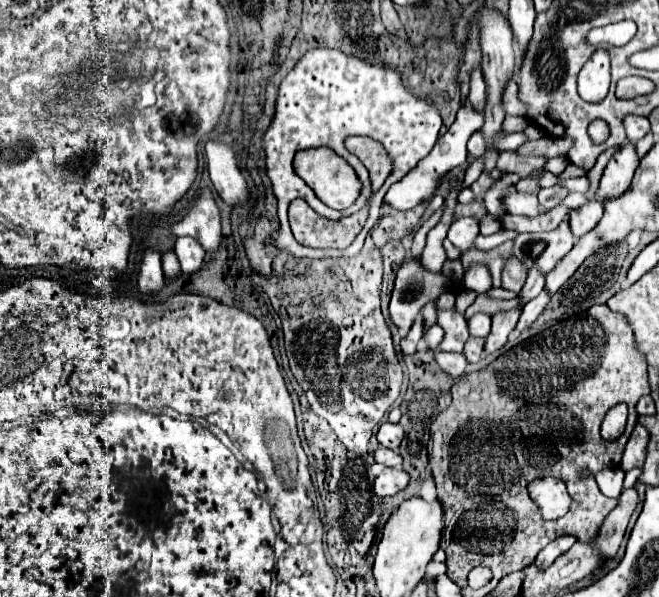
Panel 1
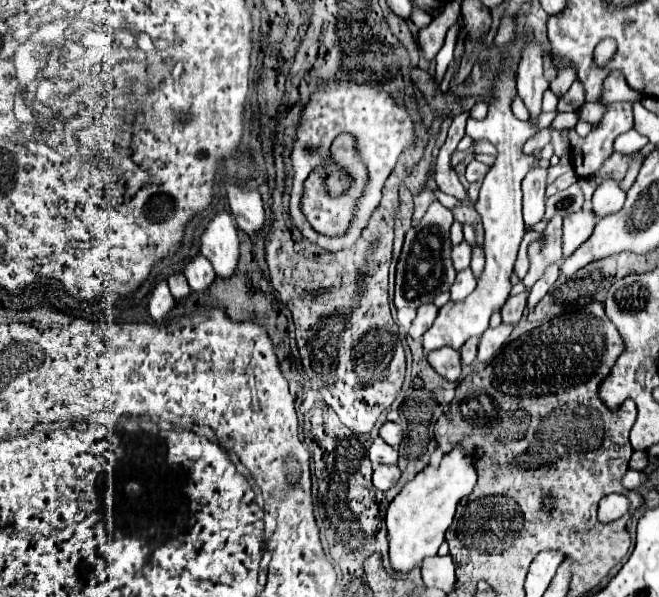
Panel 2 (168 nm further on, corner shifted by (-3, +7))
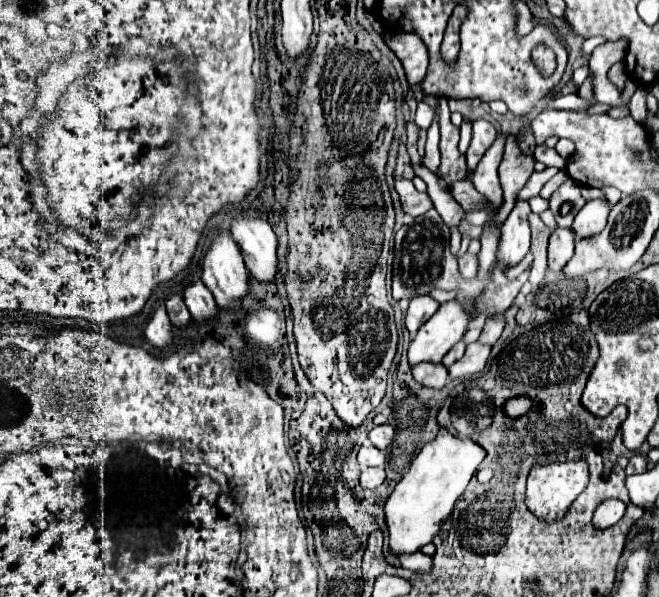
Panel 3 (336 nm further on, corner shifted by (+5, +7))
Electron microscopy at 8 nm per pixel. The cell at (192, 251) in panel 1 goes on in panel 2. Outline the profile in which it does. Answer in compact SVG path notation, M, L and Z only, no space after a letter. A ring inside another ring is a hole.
M200 251L188 261L188 265L184 267L184 275L186 275L188 285L190 285L192 291L206 289L216 277L214 269L210 267L210 261Z

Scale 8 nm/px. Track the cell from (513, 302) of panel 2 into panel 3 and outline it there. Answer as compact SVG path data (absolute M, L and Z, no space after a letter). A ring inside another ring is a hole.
M490 317L490 319L486 319L486 325L484 325L478 341L492 347L500 339L502 329L504 329L504 317Z

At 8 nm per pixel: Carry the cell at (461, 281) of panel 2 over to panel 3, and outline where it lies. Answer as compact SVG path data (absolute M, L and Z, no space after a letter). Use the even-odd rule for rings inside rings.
M466 253L464 257L458 259L458 265L460 265L460 273L464 279L474 279L478 271L478 255Z

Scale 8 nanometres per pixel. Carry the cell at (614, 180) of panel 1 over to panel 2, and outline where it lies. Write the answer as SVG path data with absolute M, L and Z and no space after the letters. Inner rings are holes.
M606 177L592 197L592 209L596 215L604 217L610 213L616 213L624 207L626 191L620 187L620 181L614 177Z

